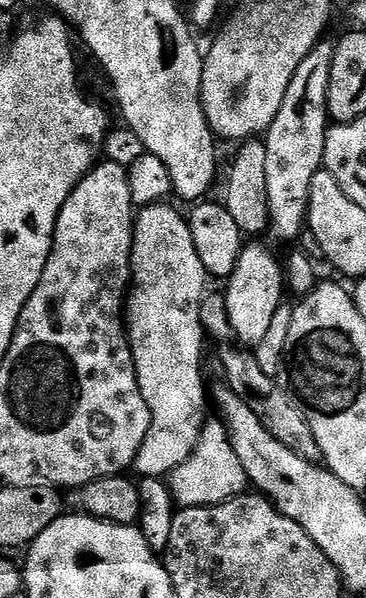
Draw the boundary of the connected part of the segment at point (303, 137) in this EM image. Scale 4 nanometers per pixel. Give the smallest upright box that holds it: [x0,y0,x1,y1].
[263,38,334,240]

